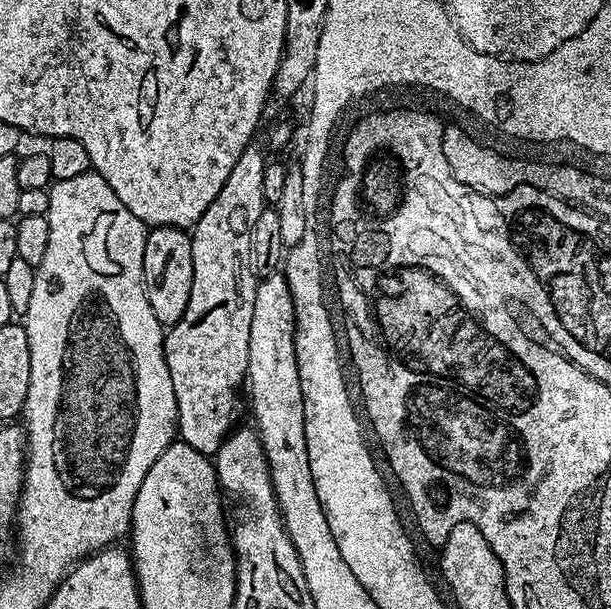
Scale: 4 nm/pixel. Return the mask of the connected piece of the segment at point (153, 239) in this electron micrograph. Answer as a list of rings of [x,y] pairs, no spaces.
[[[155,225],[147,232],[144,243],[144,267],[142,268],[142,285],[148,295],[148,307],[152,307],[152,315],[163,325],[175,325],[188,307],[188,295],[192,295],[192,243],[191,234],[184,229]]]

